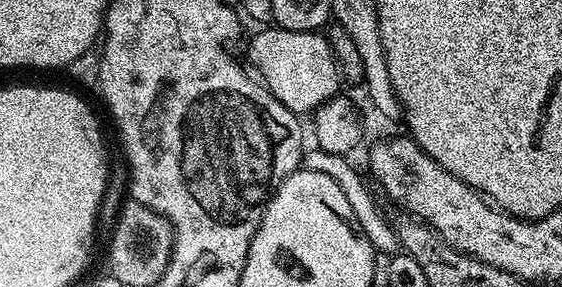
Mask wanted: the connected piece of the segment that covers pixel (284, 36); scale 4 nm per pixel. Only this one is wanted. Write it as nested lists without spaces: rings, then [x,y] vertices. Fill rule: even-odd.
[[[266,26],[250,40],[245,59],[271,94],[296,114],[313,114],[324,102],[339,95],[340,73],[329,39],[321,31],[297,32]]]

